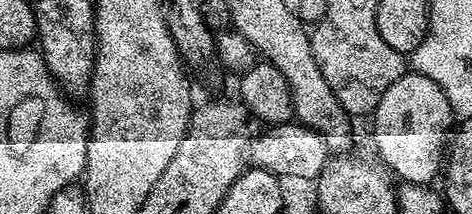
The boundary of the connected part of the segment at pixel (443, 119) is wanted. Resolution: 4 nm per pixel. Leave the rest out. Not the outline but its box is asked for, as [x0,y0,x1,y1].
[373,72,453,186]

